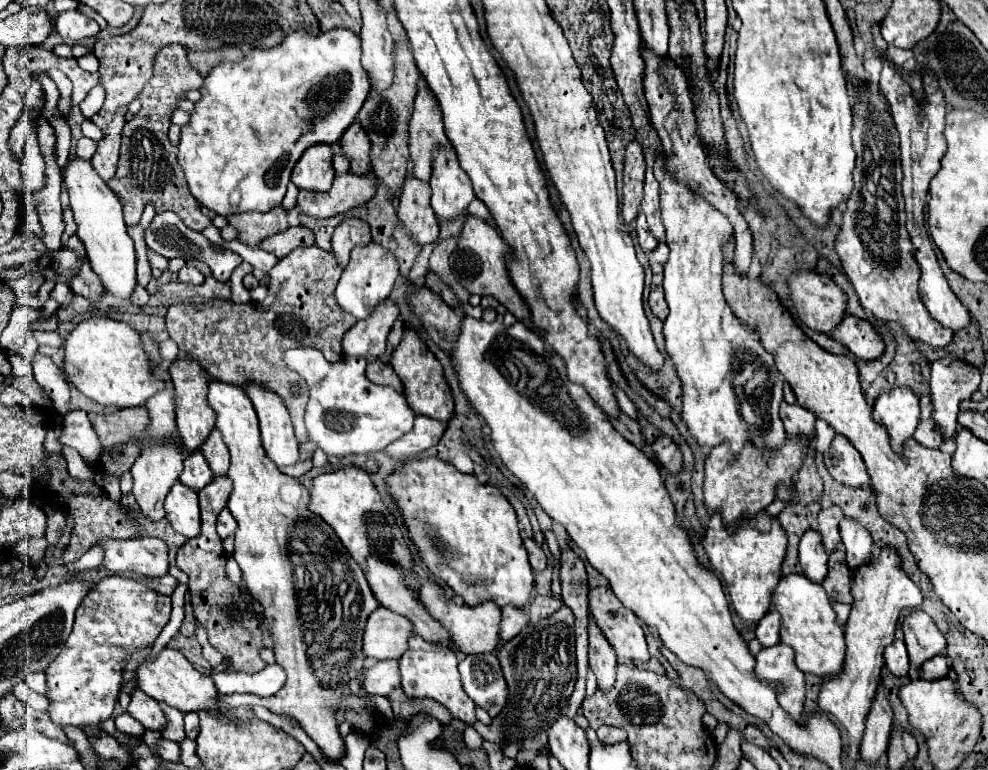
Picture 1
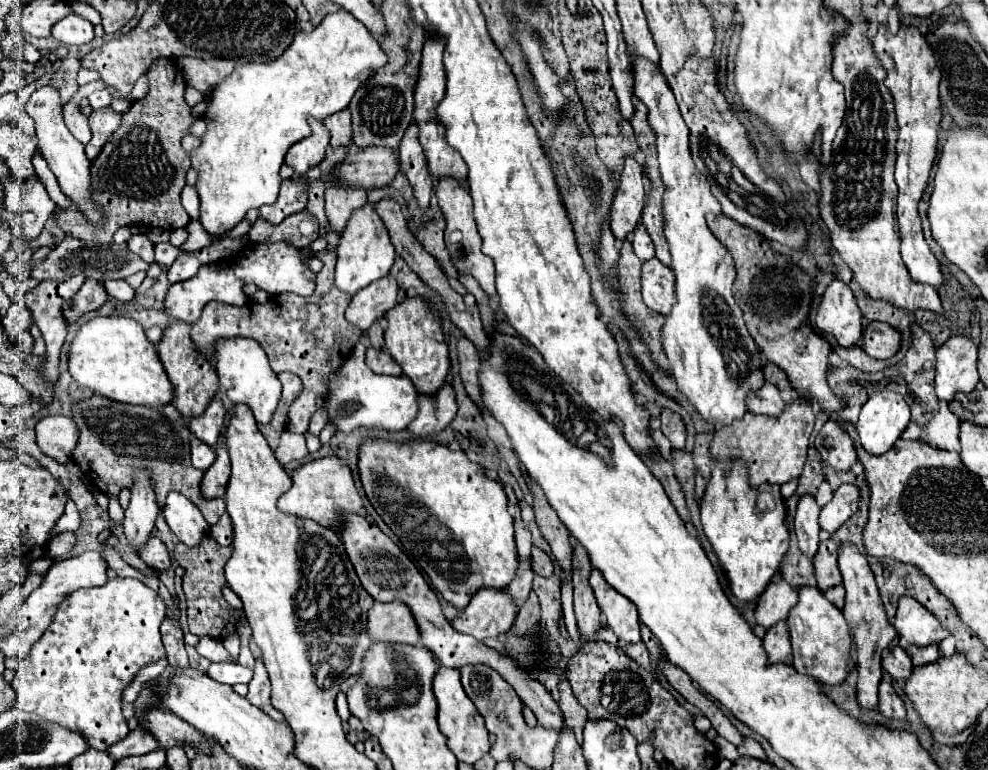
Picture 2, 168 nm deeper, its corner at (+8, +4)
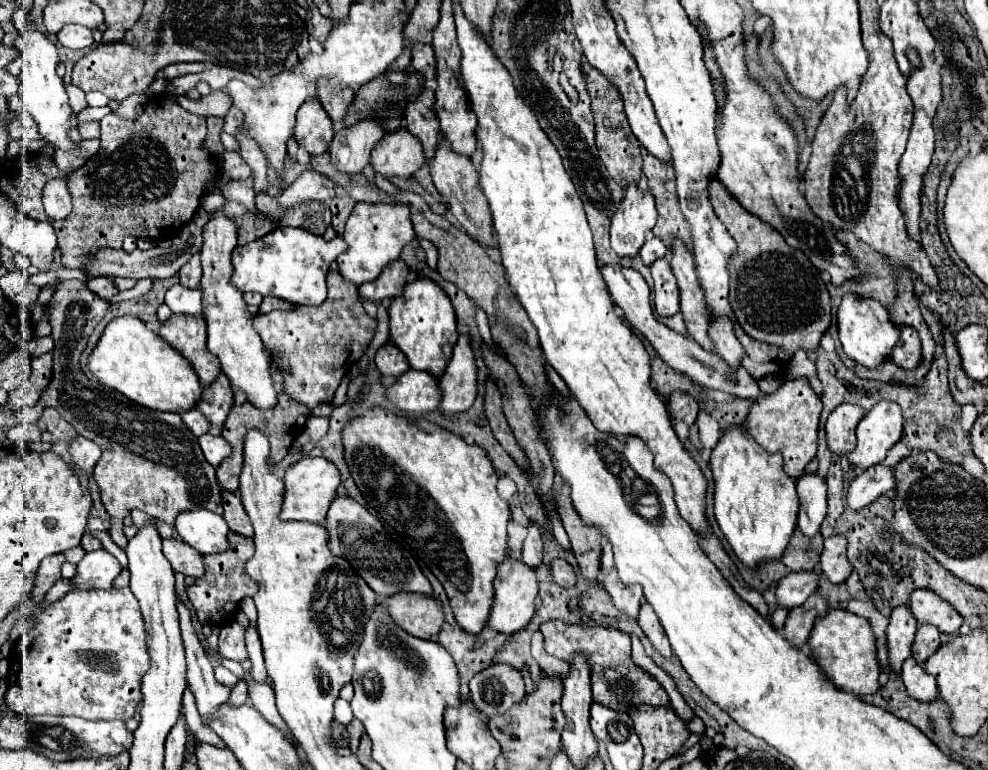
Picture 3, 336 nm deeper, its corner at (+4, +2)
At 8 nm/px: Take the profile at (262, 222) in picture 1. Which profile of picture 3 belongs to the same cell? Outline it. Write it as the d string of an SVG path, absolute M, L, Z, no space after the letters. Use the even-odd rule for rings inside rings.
M307 170L303 172L285 192L275 196L281 206L291 206L305 200L321 200L327 202L335 198L335 182L331 182L327 176Z

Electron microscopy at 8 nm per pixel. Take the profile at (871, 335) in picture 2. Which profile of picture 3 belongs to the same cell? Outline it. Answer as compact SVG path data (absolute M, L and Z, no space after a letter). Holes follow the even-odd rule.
M901 326L901 342L893 348L891 360L901 368L915 368L921 362L921 340L909 326Z

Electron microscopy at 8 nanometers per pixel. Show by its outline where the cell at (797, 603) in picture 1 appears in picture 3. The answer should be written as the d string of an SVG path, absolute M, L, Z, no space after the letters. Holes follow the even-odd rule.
M831 608L825 618L815 622L815 628L809 636L809 644L813 648L813 660L821 666L821 670L833 678L837 686L857 696L875 694L879 686L879 658L877 658L877 638L871 630L869 620L851 614L849 610Z

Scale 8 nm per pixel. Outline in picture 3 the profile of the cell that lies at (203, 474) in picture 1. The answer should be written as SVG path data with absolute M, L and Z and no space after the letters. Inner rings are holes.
M203 434L199 438L199 444L201 444L201 450L203 450L203 454L211 466L219 466L231 454L231 446L223 436Z

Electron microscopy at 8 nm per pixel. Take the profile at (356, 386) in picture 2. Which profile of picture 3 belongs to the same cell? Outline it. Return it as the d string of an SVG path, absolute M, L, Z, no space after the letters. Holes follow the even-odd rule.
M407 370L399 380L389 386L387 396L391 404L405 412L429 412L435 410L441 402L441 388L437 386L437 378L433 374L425 374L419 370Z

